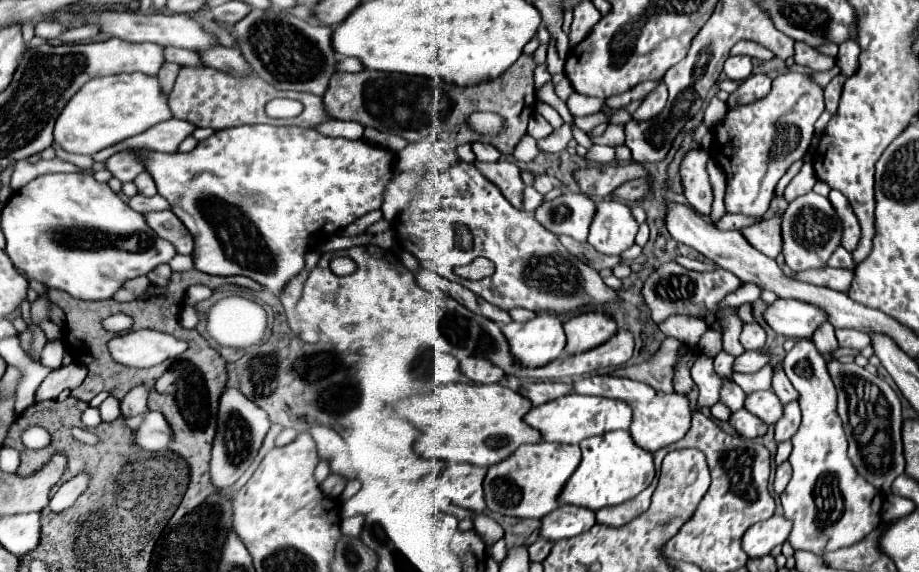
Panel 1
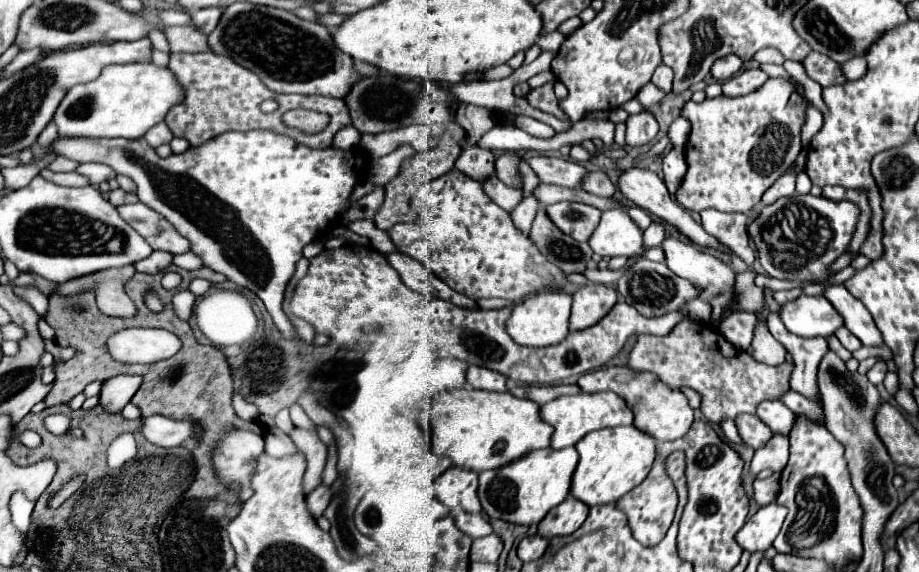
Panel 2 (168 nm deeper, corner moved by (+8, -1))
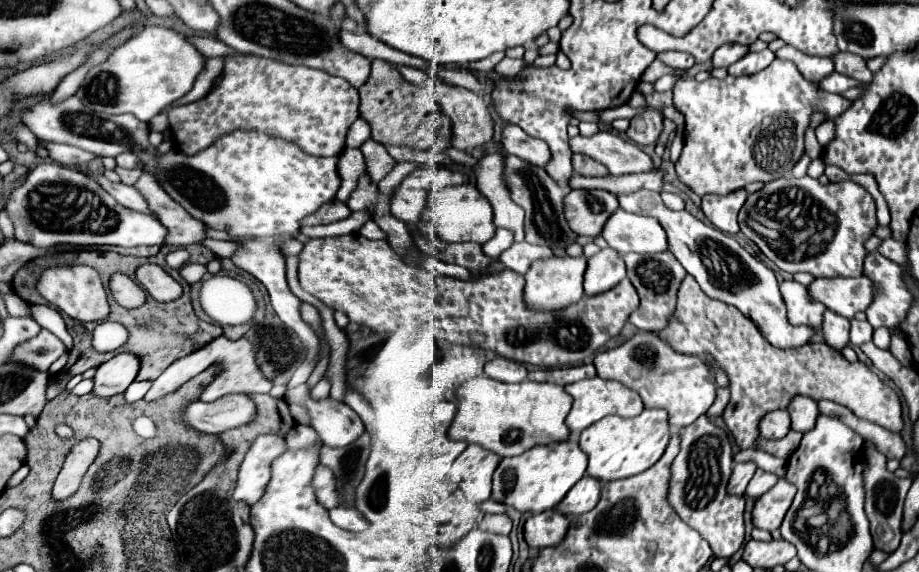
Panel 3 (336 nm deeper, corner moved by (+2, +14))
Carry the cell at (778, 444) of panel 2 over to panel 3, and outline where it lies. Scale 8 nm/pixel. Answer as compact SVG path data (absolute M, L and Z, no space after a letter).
M739 462L735 464L733 468L733 474L731 474L731 480L729 480L729 492L731 494L745 494L745 488L747 488L747 482L753 478L757 470L757 464L755 462Z

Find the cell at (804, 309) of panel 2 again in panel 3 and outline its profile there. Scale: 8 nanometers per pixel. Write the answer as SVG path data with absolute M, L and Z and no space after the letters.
M815 278L807 286L809 298L821 302L827 310L843 316L855 318L857 312L865 310L873 298L873 284L869 278Z

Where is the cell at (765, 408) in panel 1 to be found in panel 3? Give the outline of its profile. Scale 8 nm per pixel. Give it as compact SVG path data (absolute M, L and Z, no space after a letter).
M793 396L787 412L791 416L791 430L795 432L807 432L815 426L815 418L819 416L817 402L807 396Z

